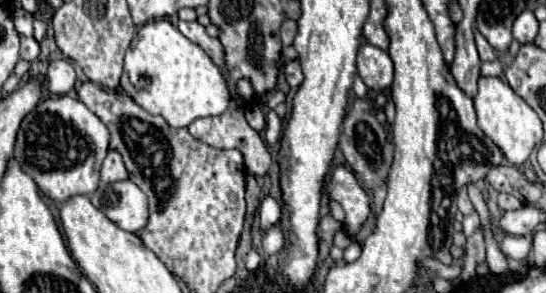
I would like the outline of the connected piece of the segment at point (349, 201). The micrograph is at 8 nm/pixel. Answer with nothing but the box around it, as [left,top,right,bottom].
[329,165,371,237]

